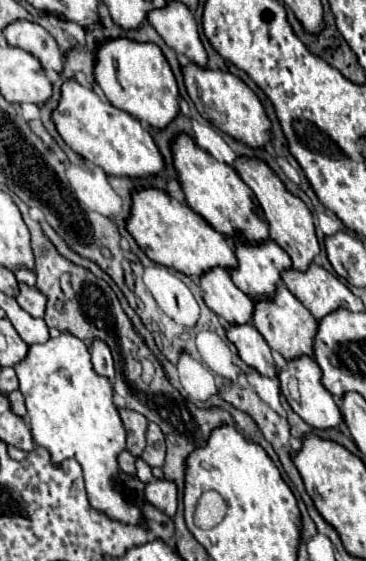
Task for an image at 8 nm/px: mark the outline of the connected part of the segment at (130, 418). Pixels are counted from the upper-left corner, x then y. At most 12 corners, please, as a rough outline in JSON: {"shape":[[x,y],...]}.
{"shape":[[119,409],[127,429],[127,451],[135,457],[145,447],[147,419]]}

